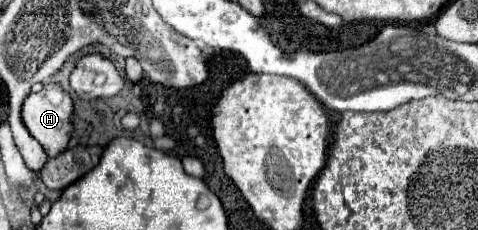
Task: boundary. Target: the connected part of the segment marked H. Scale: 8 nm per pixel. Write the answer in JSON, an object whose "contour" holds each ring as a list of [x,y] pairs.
{"contour":[[[46,84],[44,90],[32,92],[24,100],[24,104],[22,104],[22,120],[24,120],[24,126],[40,142],[40,146],[44,148],[44,152],[50,158],[52,156],[58,156],[62,150],[66,150],[68,138],[72,134],[70,116],[72,116],[72,100],[70,100],[68,92],[62,90],[60,84]]]}

